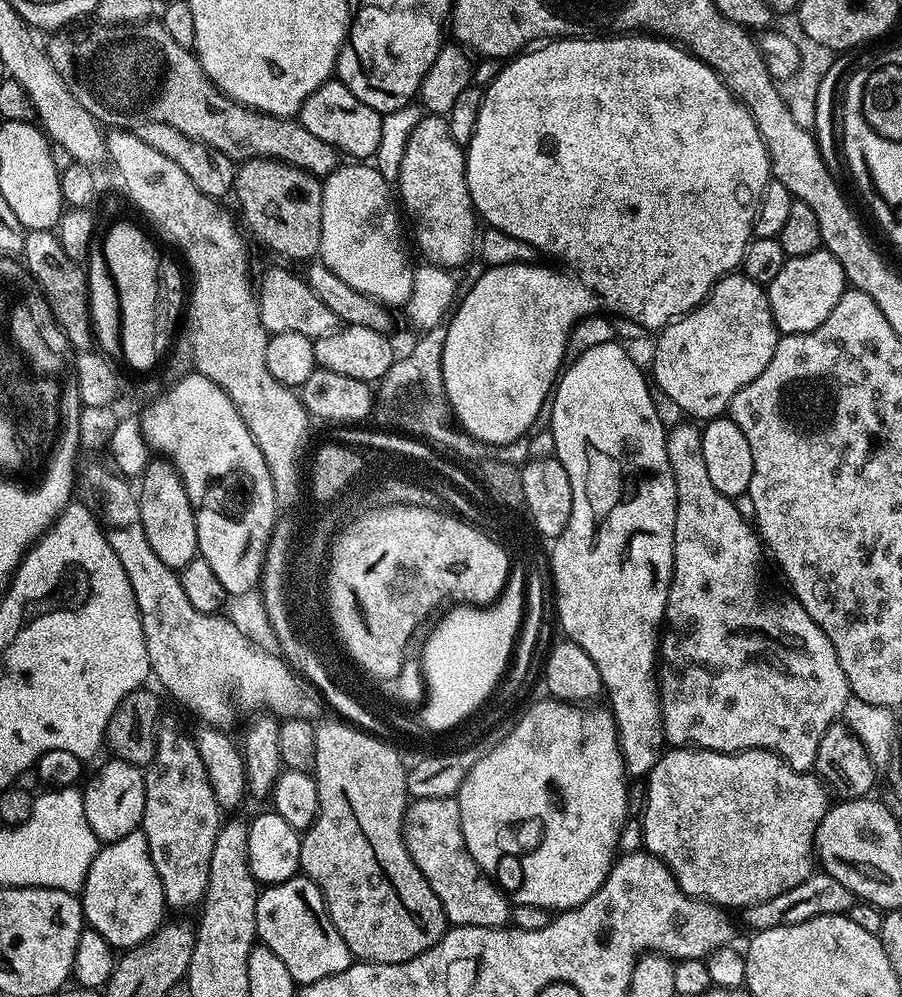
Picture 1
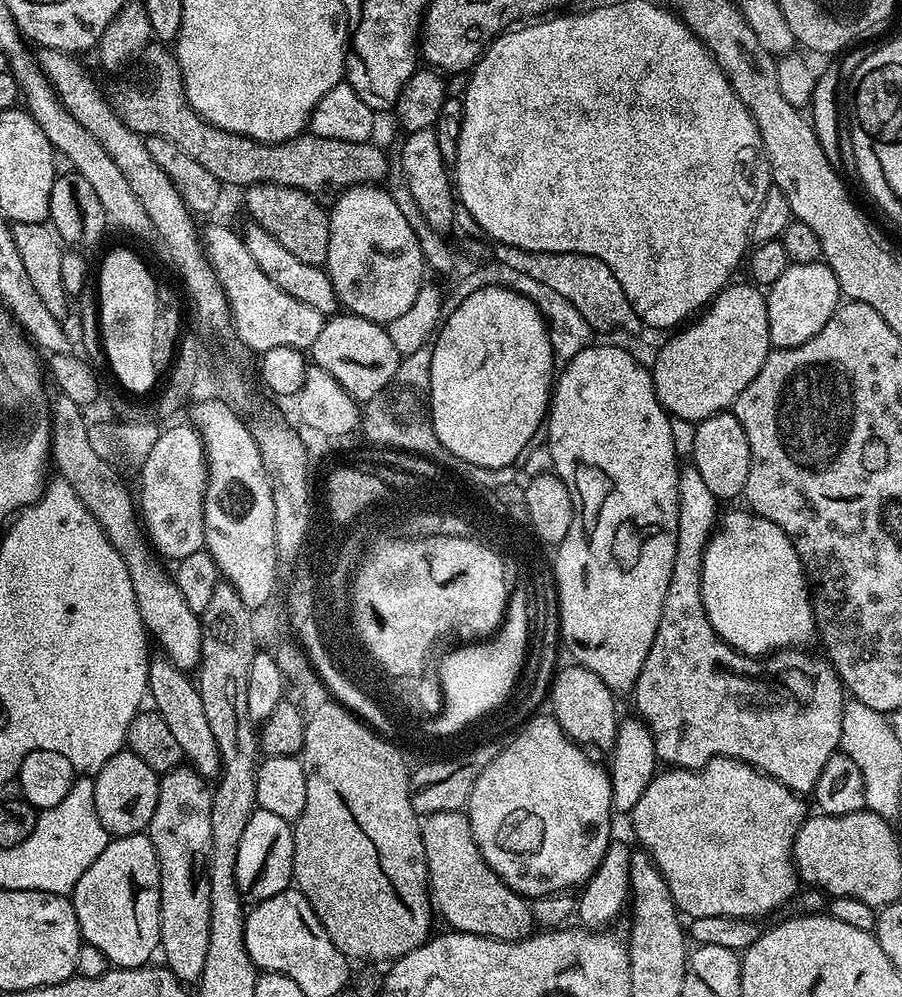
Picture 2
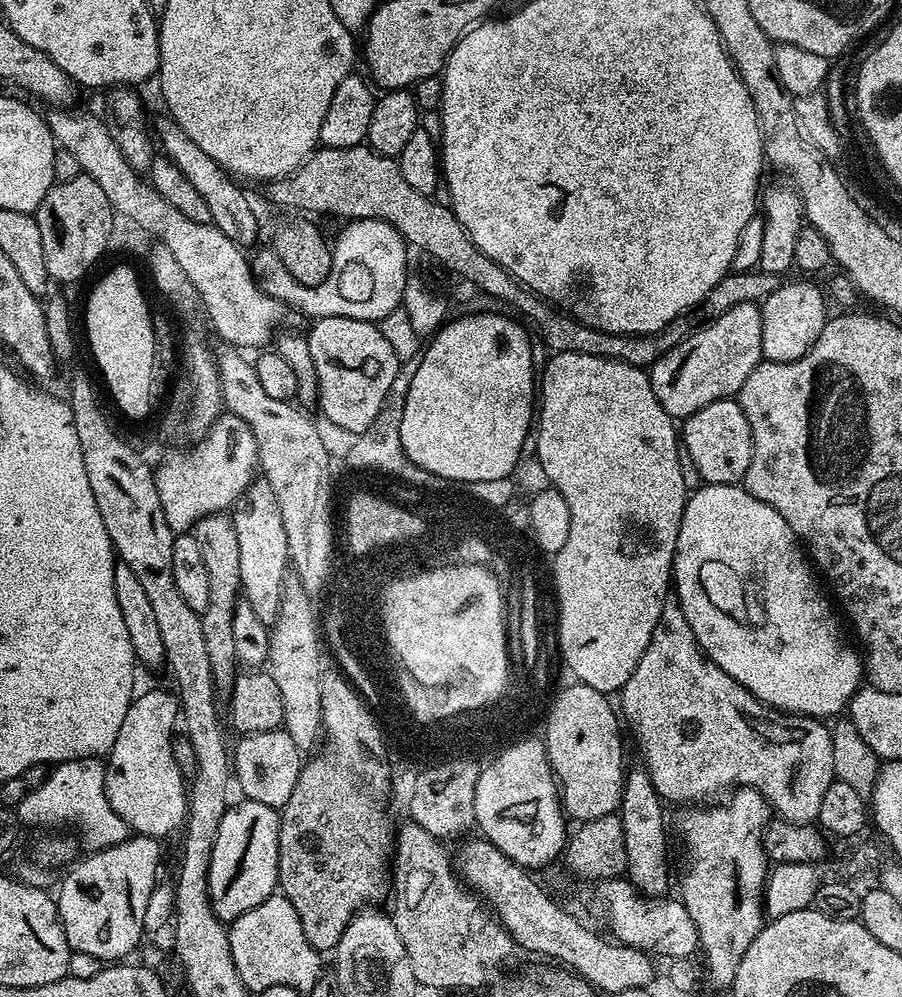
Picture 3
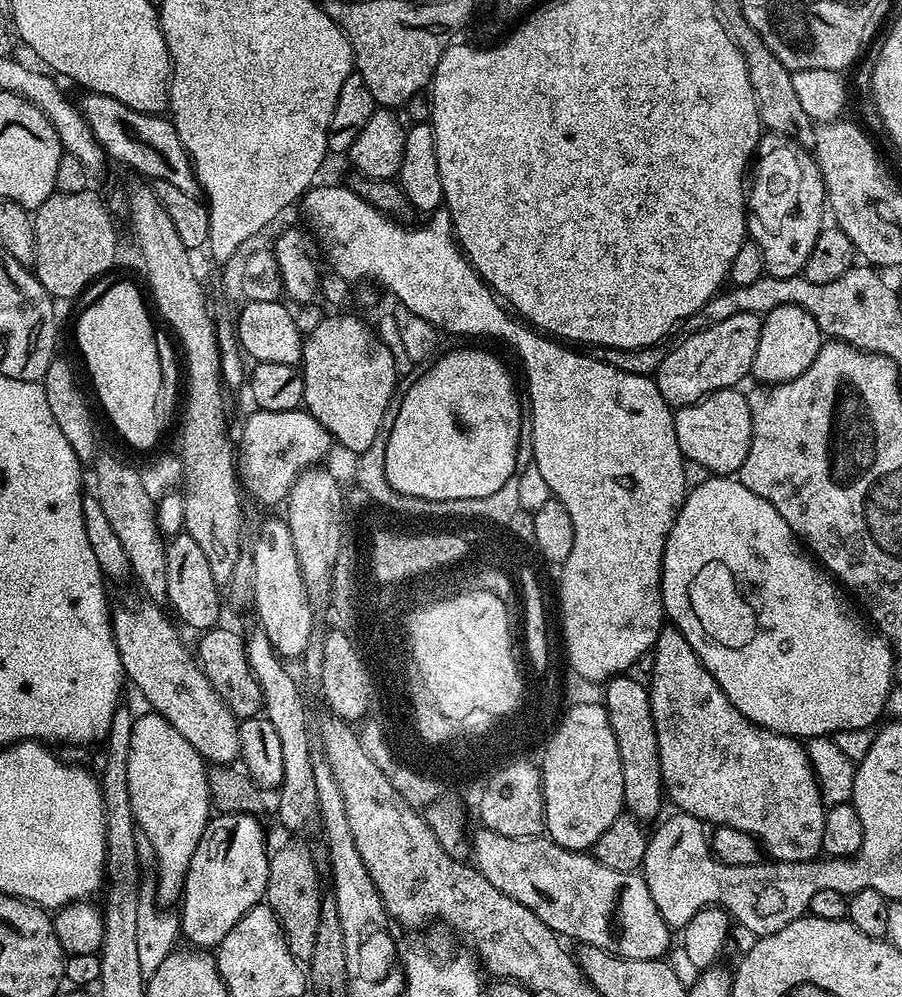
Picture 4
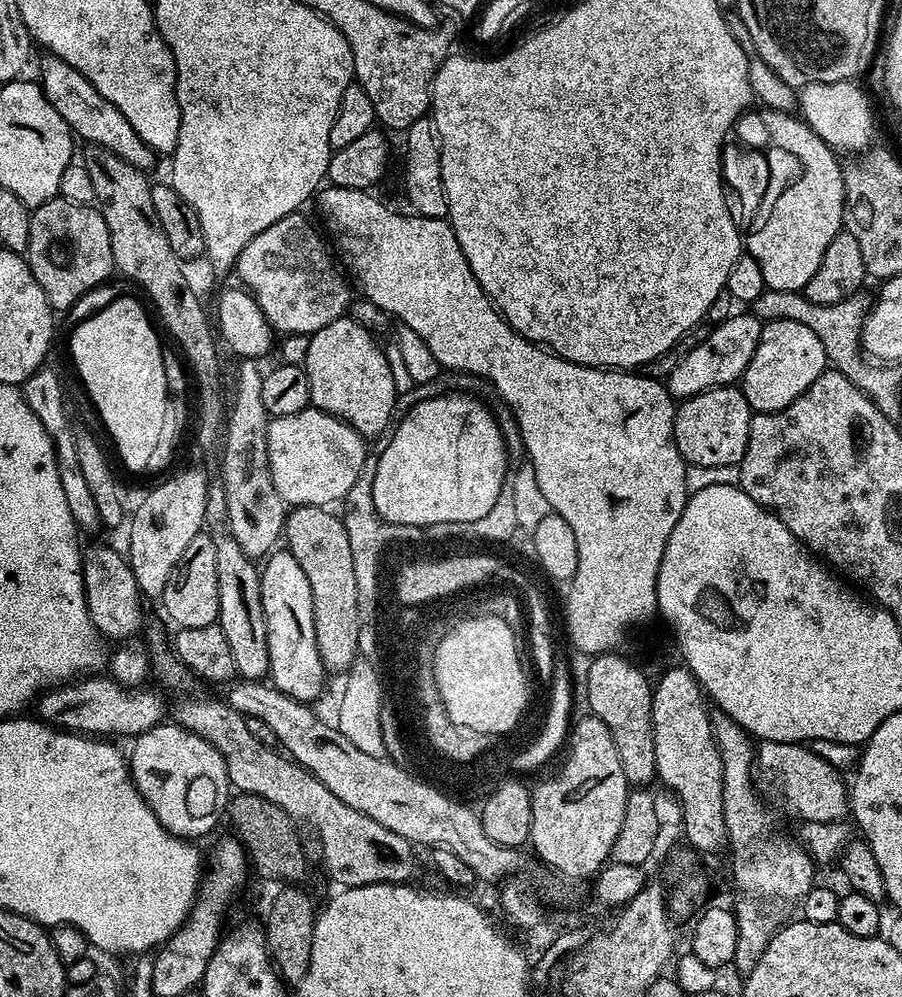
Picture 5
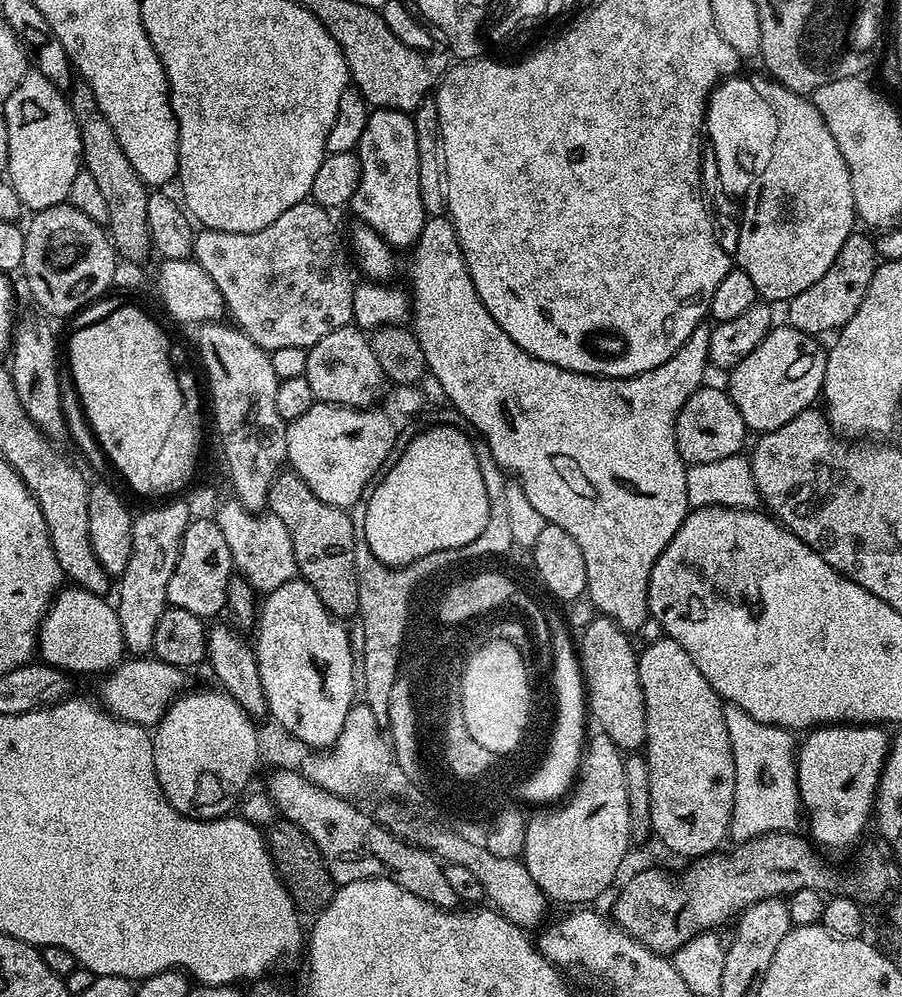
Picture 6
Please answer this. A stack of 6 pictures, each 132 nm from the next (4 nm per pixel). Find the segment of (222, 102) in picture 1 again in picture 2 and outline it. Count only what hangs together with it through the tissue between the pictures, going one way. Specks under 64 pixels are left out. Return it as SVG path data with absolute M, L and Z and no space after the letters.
M160 42L149 43L146 49L149 64L144 68L144 85L139 88L132 84L129 88L124 88L121 92L116 92L110 96L112 109L120 115L127 128L139 132L141 136L161 136L170 138L194 162L206 166L214 178L220 180L221 185L244 184L281 184L297 188L303 192L308 192L311 196L325 198L333 192L339 194L347 191L356 185L379 185L387 177L390 167L388 156L380 148L375 148L372 142L342 142L338 138L322 138L311 134L301 134L295 136L293 140L287 140L285 144L260 144L257 140L251 140L248 136L239 136L233 132L227 132L221 128L215 128L213 124L208 124L192 108L184 93L184 79L180 73L180 67L176 61L176 53L171 47Z

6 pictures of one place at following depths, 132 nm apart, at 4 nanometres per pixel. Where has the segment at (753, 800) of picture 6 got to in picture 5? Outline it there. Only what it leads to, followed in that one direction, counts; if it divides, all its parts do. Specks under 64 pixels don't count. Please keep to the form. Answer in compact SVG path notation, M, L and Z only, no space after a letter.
M763 741L755 749L754 760L764 771L764 776L780 784L780 792L788 803L788 808L801 821L810 823L830 823L843 821L850 812L850 788L842 781L842 773L830 762L818 758L811 747L804 744L787 744L786 742Z

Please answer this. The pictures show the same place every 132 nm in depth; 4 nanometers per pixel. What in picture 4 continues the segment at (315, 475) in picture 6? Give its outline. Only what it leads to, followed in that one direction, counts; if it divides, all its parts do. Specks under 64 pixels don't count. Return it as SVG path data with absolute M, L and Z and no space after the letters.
M252 410L240 432L240 448L238 444L238 472L243 487L247 495L249 492L250 495L257 496L264 504L287 501L296 477L305 469L319 465L333 451L331 448L334 448L332 436L307 410Z

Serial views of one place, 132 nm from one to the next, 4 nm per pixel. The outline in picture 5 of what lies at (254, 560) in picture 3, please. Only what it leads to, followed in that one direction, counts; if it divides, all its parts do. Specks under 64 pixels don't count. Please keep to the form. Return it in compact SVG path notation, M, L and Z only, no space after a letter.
M276 550L263 561L260 573L262 610L268 631L271 683L279 692L301 702L313 702L324 688L324 663L318 654L316 627L314 626L314 602L310 594L310 582L302 574L302 566L286 550Z

